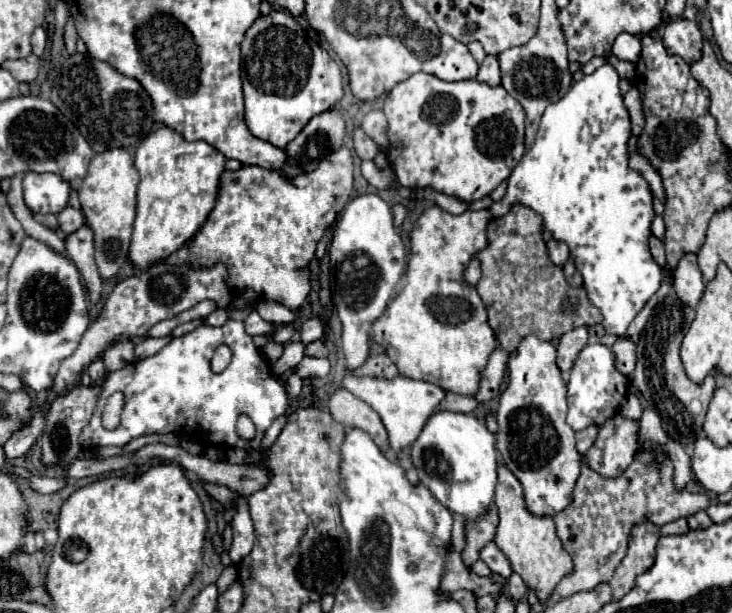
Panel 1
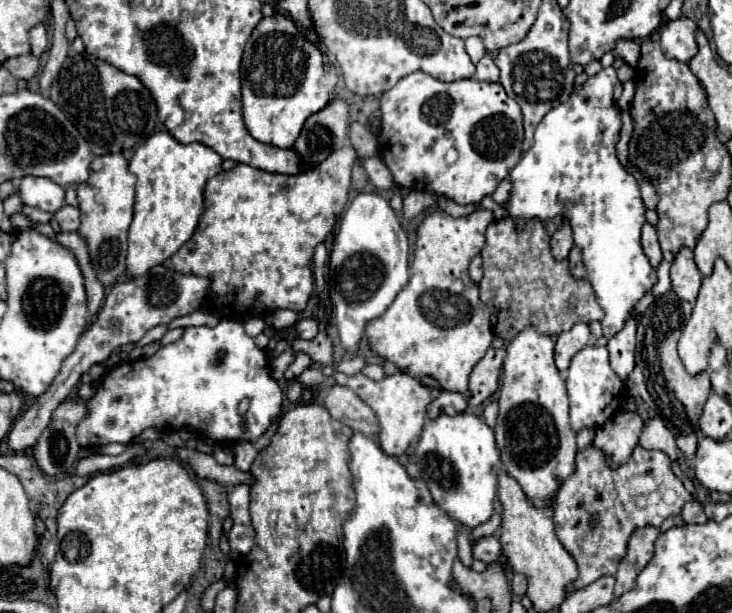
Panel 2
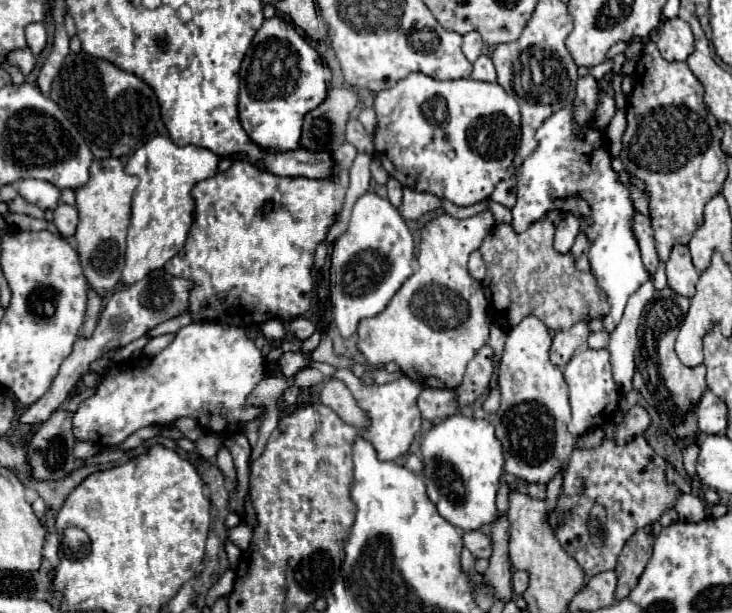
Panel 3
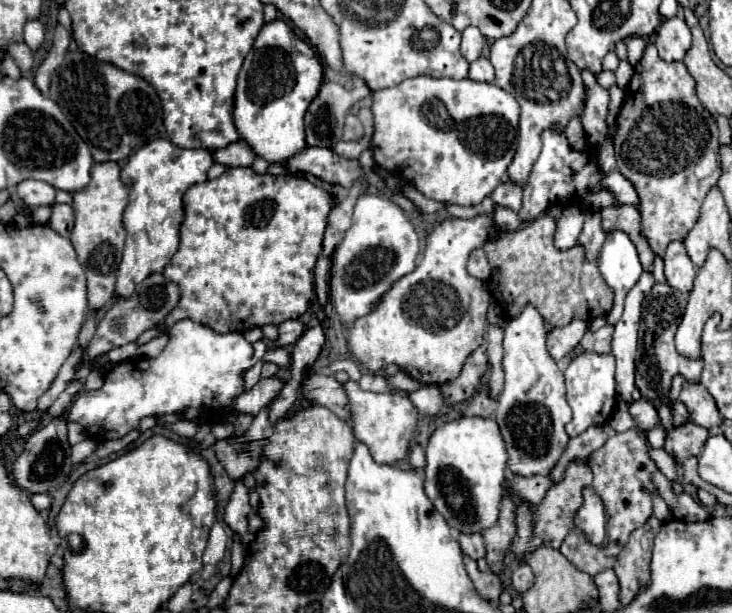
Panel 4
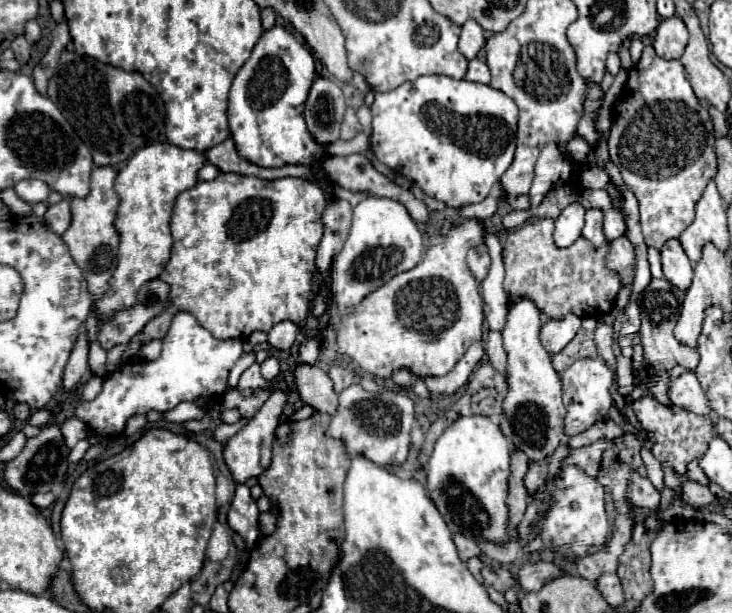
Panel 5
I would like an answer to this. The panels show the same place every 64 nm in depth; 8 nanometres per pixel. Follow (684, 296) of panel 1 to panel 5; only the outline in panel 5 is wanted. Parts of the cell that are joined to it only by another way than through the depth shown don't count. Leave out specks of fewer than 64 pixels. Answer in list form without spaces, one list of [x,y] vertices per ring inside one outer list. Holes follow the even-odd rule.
[[[676,238],[668,240],[662,250],[660,250],[660,256],[662,256],[662,270],[664,270],[664,278],[678,286],[680,290],[686,290],[692,282],[692,264],[688,260],[688,256],[684,254],[680,242]]]

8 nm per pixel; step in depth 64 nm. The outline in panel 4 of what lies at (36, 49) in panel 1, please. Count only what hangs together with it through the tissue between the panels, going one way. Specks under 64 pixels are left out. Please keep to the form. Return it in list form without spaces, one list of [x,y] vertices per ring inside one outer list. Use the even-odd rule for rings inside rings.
[[[38,20],[28,22],[28,24],[24,26],[24,42],[26,42],[32,50],[36,50],[36,48],[42,44],[42,40],[44,40],[44,28],[42,28],[42,24],[40,24]]]

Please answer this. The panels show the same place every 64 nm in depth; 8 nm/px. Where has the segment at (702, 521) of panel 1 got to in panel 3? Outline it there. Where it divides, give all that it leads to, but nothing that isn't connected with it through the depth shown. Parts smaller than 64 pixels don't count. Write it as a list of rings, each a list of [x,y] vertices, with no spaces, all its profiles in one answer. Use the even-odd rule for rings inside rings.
[[[676,494],[674,510],[678,512],[678,518],[684,522],[702,522],[706,518],[706,506],[700,498],[692,494]]]

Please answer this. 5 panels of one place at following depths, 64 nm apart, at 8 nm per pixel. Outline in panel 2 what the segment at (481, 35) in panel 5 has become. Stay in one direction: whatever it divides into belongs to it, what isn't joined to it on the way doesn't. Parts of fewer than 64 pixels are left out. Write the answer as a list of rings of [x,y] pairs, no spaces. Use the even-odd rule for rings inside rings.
[[[466,38],[464,40],[464,46],[466,46],[466,52],[470,56],[470,60],[476,64],[484,54],[486,54],[486,48],[484,44],[480,42],[480,38]]]

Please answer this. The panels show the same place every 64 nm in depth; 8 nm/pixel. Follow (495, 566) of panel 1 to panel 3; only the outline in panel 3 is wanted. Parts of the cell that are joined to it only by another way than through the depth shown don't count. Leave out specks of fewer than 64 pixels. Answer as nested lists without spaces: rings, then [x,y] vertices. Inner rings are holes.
[[[480,530],[466,532],[462,536],[462,540],[464,540],[464,548],[468,548],[474,558],[488,558],[492,554],[490,538],[484,532],[480,532]]]

